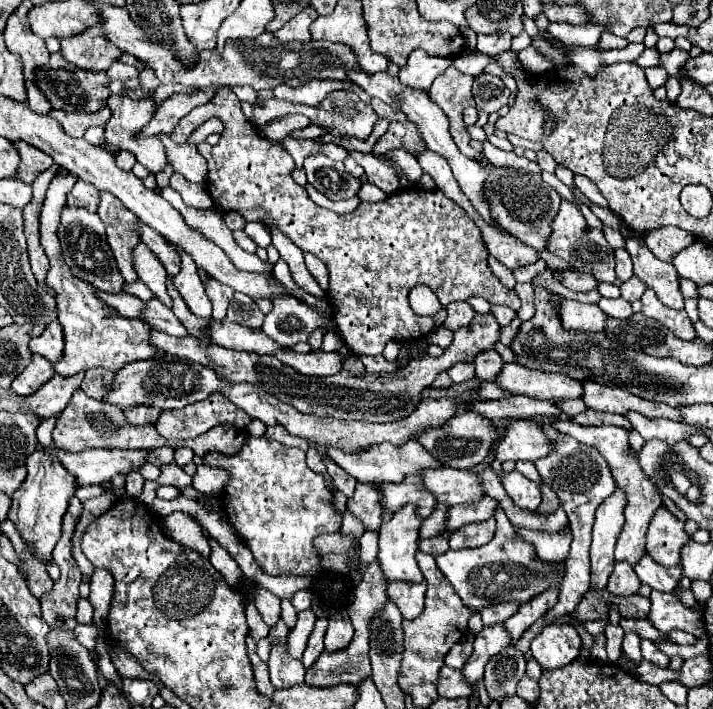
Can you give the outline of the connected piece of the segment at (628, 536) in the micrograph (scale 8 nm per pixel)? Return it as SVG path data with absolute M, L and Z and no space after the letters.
M556 420L552 424L558 432L562 434L568 434L572 438L576 438L578 442L586 444L586 446L592 446L596 448L604 460L608 462L610 470L612 470L612 478L616 482L616 486L620 490L624 490L626 494L626 506L624 506L624 526L618 534L618 540L616 540L616 560L626 560L628 564L636 564L644 552L646 552L646 530L648 530L648 524L650 524L650 518L654 516L654 512L662 506L662 494L658 492L658 488L654 486L654 482L642 472L636 456L630 456L626 454L630 450L630 444L628 444L628 432L624 428L614 428L614 426L602 426L602 428L582 428L578 424L574 424L572 420Z

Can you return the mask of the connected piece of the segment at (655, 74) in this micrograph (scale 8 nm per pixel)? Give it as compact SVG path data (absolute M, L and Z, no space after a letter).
M658 66L658 68L646 68L644 72L648 76L648 84L650 84L652 90L656 90L658 86L664 86L666 80L668 80L668 74L666 74L666 70L662 66Z

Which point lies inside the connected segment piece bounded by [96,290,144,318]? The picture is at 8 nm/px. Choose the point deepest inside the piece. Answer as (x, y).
(126, 305)

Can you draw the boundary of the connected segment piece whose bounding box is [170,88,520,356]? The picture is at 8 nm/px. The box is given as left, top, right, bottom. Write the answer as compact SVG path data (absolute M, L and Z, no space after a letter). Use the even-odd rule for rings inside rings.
M218 88L212 102L202 104L194 108L190 114L186 114L176 124L170 138L178 144L188 142L190 134L212 116L224 122L224 132L216 146L208 146L206 142L198 144L198 152L208 162L208 184L206 184L208 194L212 196L214 204L222 212L234 210L246 222L264 222L266 226L276 226L302 252L314 252L314 256L318 256L328 266L328 276L330 276L328 302L332 308L334 324L338 334L354 354L378 356L382 354L388 340L396 340L396 342L422 340L434 328L442 326L446 318L446 306L450 302L466 302L472 296L482 296L490 304L502 304L512 308L514 312L520 310L520 298L516 296L516 292L508 290L504 284L498 284L498 280L494 280L486 264L488 250L484 246L478 226L456 202L452 202L440 190L424 190L418 186L404 188L398 190L396 194L390 194L382 202L376 204L362 202L350 214L336 214L332 210L324 210L316 206L308 198L306 188L298 186L292 180L288 170L288 166L294 166L292 156L278 142L270 142L264 136L260 136L260 130L250 120L244 118L240 110L240 100L234 96L234 92L230 92L230 88ZM416 284L428 286L438 296L442 310L438 310L434 316L414 314L408 304L408 292Z

